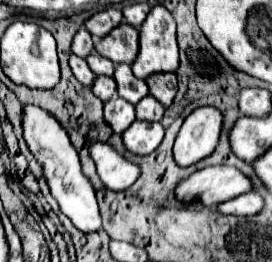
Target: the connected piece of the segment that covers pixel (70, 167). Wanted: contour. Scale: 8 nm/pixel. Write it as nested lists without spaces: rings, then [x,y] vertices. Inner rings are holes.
[[[24,105],[22,125],[24,125],[24,139],[26,139],[28,147],[30,147],[30,151],[36,155],[36,159],[42,163],[48,185],[50,185],[50,191],[52,191],[54,199],[58,201],[62,213],[82,233],[100,231],[102,229],[102,217],[100,217],[100,211],[98,211],[94,187],[84,177],[82,169],[80,169],[78,153],[76,153],[74,145],[70,143],[70,137],[66,133],[66,129],[48,111],[44,111],[40,107],[34,107],[34,105]]]

